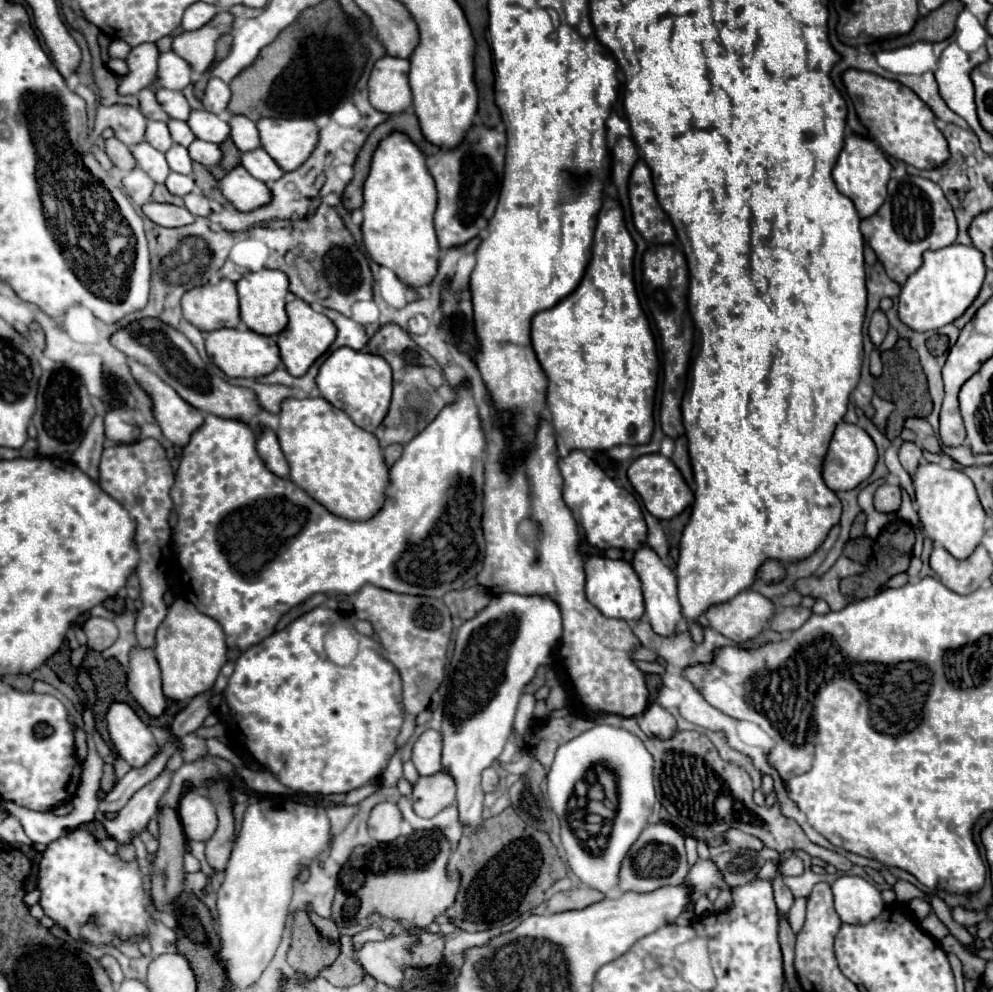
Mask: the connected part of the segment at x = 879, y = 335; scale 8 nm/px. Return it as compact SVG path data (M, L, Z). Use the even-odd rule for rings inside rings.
M880 309L874 311L874 315L872 315L872 319L870 319L868 333L870 333L870 337L872 337L872 343L874 343L876 347L880 347L882 339L884 339L886 333L888 333L888 319L886 319L886 313L884 313L884 311L880 311Z

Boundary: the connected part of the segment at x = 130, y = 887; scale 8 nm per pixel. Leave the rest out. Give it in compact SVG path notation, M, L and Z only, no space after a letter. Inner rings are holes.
M74 829L68 837L52 841L42 853L38 889L42 891L40 905L44 913L74 939L112 943L112 937L142 937L152 925L138 863L124 863L118 855L106 853L98 841L82 829Z

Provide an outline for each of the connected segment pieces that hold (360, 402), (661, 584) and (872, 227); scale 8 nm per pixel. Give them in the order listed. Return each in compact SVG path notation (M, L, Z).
M340 347L322 363L316 377L316 385L328 403L348 413L348 417L358 427L370 433L374 433L376 427L388 415L392 399L392 369L380 355Z
M642 545L640 549L634 551L632 567L642 581L642 593L644 593L644 603L646 603L646 619L650 621L652 629L658 635L672 635L676 631L676 623L682 617L682 607L678 601L678 589L676 589L676 575L672 573L670 567L666 567L662 563L662 559L648 545Z
M906 175L902 179L890 179L888 197L884 205L868 219L862 219L860 233L864 241L874 249L878 261L884 265L886 275L904 285L904 281L922 265L922 253L928 249L942 249L956 241L956 217L946 201L942 189L922 177Z

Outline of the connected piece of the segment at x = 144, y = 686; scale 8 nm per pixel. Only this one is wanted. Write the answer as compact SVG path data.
M136 647L130 653L128 691L150 717L160 717L166 709L166 697L160 685L160 667L152 649Z

